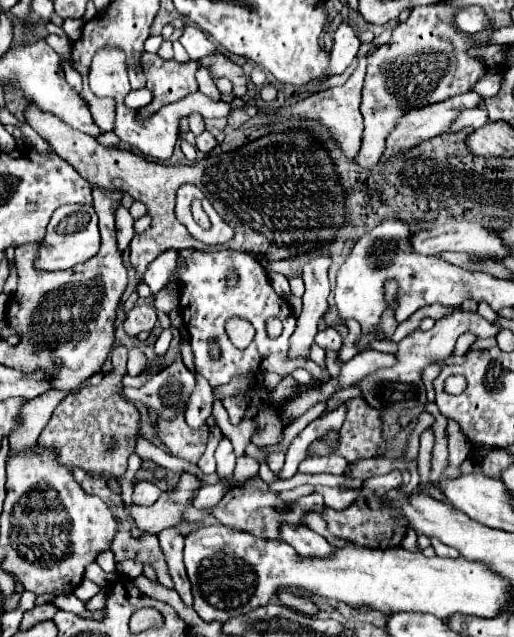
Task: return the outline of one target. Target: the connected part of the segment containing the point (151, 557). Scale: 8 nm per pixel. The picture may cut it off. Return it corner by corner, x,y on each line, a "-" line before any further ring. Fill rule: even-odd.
118,532
116,538
112,540
112,552
116,564
124,560
138,560
142,564
152,564
152,568
158,574
158,582
166,588
172,588
172,578
168,574
158,538
154,534
142,534
140,538
134,538
130,532

